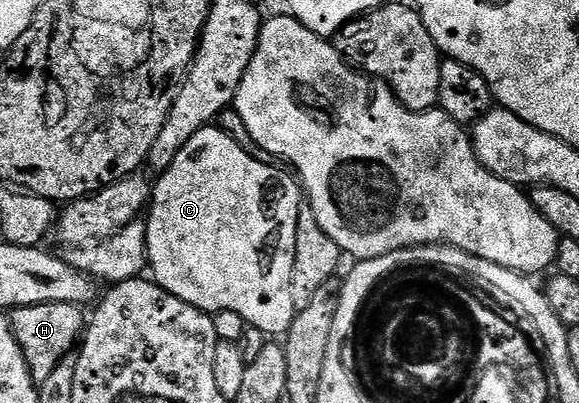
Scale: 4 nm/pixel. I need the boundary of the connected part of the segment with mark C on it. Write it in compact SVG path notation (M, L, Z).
M209 127L198 131L198 135L194 135L194 139L190 139L190 143L186 143L186 147L182 147L178 151L178 155L174 155L174 163L170 163L170 167L157 176L160 178L155 178L150 208L146 213L148 264L156 284L170 295L204 310L209 315L215 315L222 311L234 311L237 315L242 315L242 319L248 326L258 328L269 338L280 339L292 328L298 312L294 307L294 295L292 294L292 272L296 262L294 251L296 250L296 236L298 235L298 223L302 208L302 189L297 178L291 172L288 172L289 174L283 173L282 170L267 165L267 163L272 164L267 160L264 160L265 162L259 161L258 158L252 156L256 155L237 143L223 127Z

